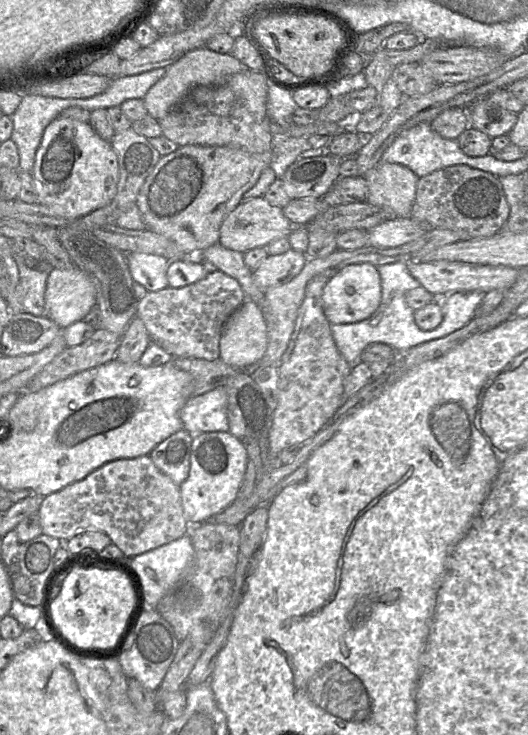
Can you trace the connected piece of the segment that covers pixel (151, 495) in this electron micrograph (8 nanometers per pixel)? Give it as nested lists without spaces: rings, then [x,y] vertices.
[[[148,455],[108,462],[84,479],[41,498],[38,510],[42,534],[68,541],[87,531],[102,531],[126,558],[133,558],[188,534],[179,487],[152,462]]]

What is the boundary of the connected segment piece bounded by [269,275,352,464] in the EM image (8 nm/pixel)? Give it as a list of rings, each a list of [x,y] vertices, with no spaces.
[[[318,275],[307,284],[293,333],[277,367],[278,398],[269,432],[270,464],[279,463],[278,455],[285,448],[313,438],[344,402],[344,381],[352,367],[340,354],[323,313],[321,294],[328,279]]]

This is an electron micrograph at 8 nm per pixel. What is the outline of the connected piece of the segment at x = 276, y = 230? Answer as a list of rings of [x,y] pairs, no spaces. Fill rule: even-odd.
[[[263,197],[251,198],[240,202],[225,218],[219,229],[217,243],[226,249],[244,253],[254,248],[265,247],[274,240],[287,238],[293,227],[280,207],[270,205]]]

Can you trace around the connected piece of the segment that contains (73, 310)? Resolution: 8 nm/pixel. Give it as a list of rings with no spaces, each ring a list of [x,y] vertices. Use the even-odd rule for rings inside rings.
[[[76,266],[53,269],[45,289],[46,317],[64,329],[83,320],[96,307],[96,286]]]

